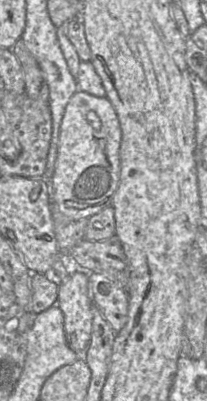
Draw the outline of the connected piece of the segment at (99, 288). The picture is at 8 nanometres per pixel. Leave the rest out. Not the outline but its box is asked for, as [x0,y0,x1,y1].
[88,272,128,333]

